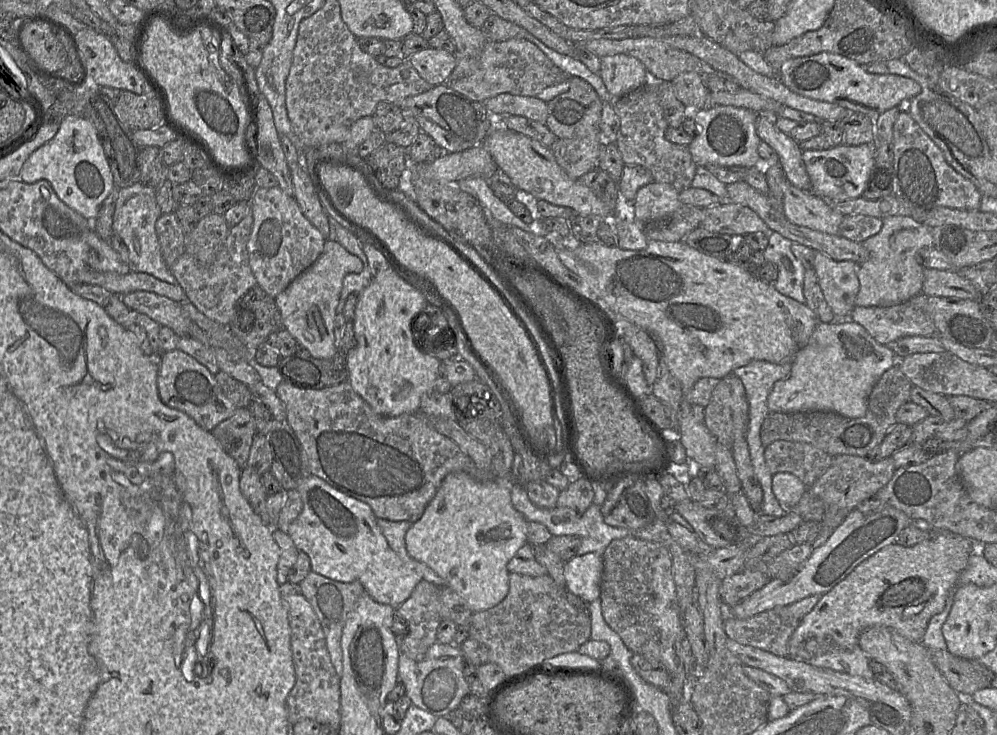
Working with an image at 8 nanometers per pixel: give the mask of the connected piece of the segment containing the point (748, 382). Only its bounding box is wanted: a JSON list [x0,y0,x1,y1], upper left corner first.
[732,360,792,474]

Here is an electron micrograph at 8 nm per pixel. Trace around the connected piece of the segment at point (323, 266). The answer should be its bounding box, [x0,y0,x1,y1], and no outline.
[274,240,362,359]

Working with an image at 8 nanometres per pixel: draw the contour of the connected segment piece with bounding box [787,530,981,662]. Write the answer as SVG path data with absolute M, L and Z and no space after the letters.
M933 531L931 538L914 546L904 547L895 543L882 548L855 567L831 590L822 594L791 635L787 657L807 662L832 648L850 649L858 645L860 633L874 625L893 628L911 641L922 642L929 620L944 609L949 591L966 568L971 554L981 548L981 544L961 535Z

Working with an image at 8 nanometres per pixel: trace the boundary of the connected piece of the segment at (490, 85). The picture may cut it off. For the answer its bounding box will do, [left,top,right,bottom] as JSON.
[443,38,568,103]

